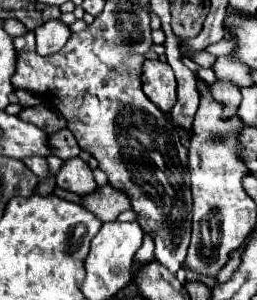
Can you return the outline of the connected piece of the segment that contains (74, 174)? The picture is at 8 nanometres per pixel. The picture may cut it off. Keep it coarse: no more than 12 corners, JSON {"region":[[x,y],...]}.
{"region":[[71,158],[57,172],[57,186],[79,196],[97,188],[91,168]]}

